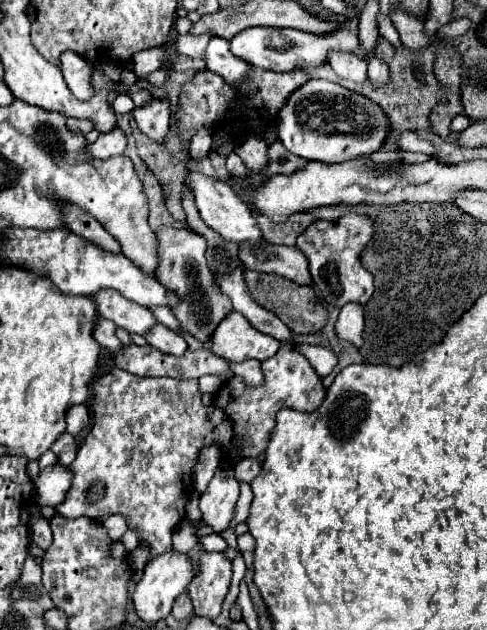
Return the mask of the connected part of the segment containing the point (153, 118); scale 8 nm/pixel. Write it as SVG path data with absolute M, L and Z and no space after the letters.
M153 99L151 103L133 109L137 127L153 141L165 143L169 133L169 103Z

